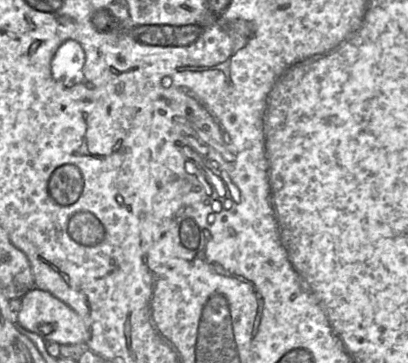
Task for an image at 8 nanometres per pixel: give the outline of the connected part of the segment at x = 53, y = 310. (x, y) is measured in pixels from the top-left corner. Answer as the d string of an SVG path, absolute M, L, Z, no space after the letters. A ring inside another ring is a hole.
M33 288L21 297L21 309L18 314L18 323L25 329L42 337L44 341L54 341L58 344L85 343L85 327L80 316L65 302L61 301L50 292Z

